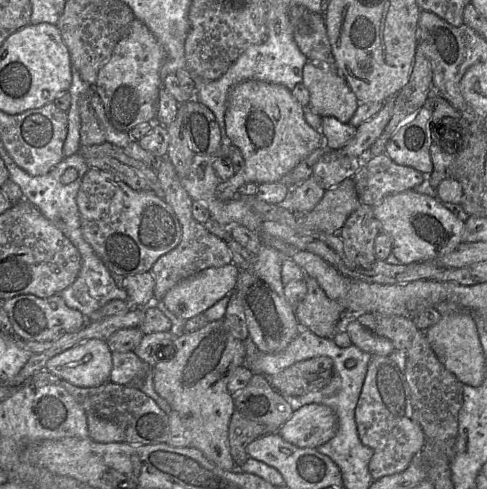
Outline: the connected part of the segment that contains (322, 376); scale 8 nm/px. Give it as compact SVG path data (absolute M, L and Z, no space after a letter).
M313 357L265 377L282 396L301 396L329 384L333 377L333 362L329 357Z

